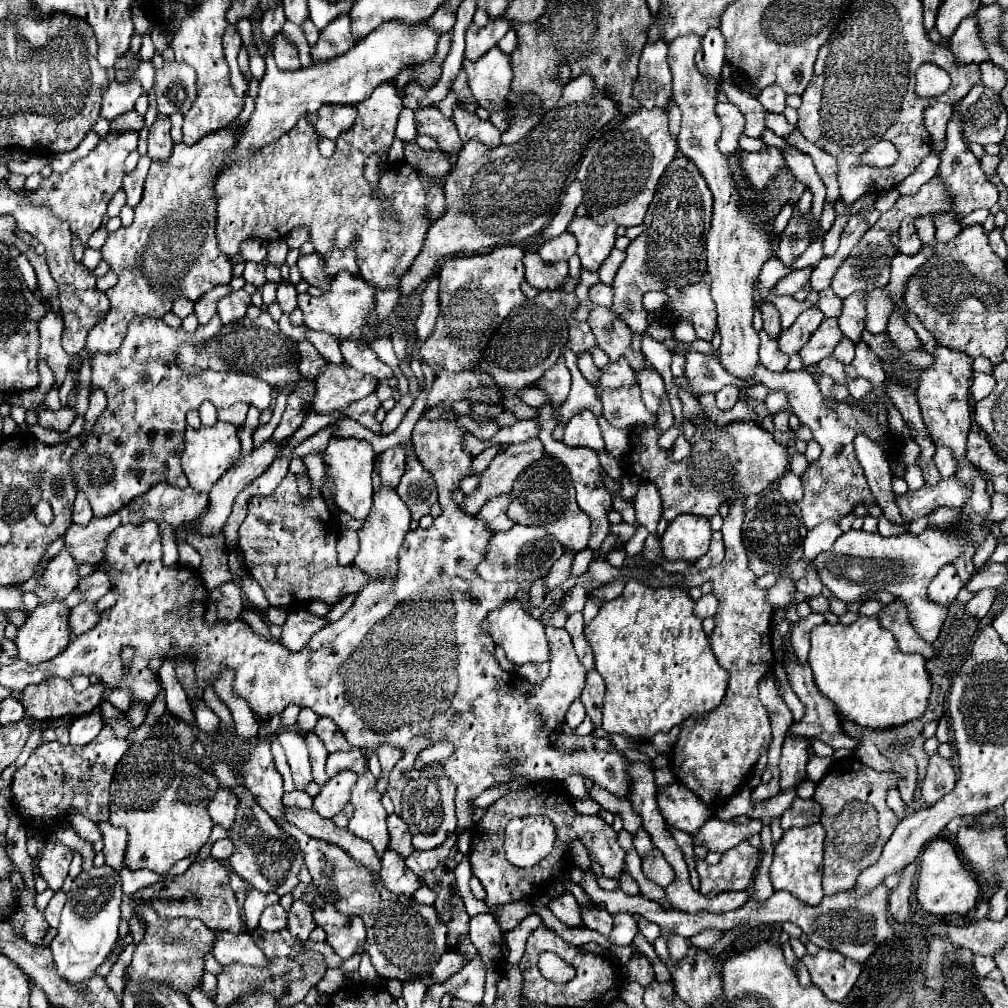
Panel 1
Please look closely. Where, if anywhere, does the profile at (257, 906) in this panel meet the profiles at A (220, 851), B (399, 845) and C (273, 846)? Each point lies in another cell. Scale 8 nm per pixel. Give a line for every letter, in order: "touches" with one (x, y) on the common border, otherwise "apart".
A: apart
B: apart
C: touches (265, 891)

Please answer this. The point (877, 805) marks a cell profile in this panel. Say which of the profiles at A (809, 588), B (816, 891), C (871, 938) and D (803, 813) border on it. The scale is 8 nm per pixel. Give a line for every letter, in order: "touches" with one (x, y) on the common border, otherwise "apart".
A: apart
B: touches (822, 857)
C: touches (838, 892)
D: touches (820, 807)

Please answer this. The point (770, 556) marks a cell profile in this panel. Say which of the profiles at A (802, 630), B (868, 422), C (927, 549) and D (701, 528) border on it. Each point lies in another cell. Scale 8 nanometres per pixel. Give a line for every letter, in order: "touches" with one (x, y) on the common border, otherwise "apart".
A: apart
B: touches (801, 516)
C: touches (779, 570)
D: apart

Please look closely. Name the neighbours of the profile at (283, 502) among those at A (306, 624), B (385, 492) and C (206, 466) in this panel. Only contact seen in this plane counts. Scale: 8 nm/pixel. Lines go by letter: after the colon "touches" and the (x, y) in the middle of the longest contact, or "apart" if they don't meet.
A: touches (297, 607)
B: touches (360, 570)
C: apart

